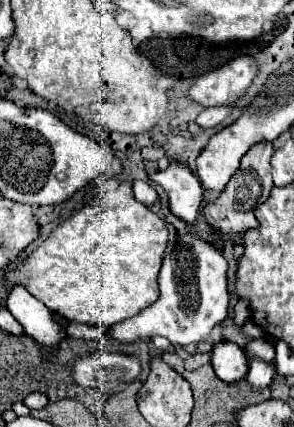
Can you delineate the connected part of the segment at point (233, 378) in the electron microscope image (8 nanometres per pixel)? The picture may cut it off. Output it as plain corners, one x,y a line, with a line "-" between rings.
219,342
211,352
211,366
223,382
237,382
247,374
247,360
243,349
233,342

